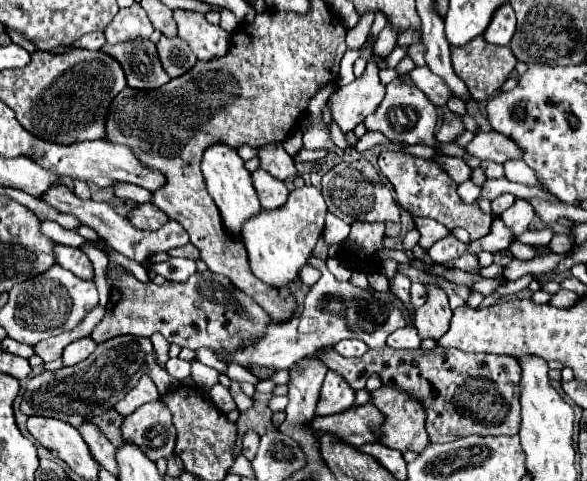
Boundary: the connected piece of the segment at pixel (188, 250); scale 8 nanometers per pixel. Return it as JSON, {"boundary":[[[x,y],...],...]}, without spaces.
{"boundary":[[[191,242],[182,247],[170,249],[170,251],[168,251],[168,255],[170,255],[170,257],[184,257],[193,260],[200,259],[200,253],[198,249],[196,249]]]}

